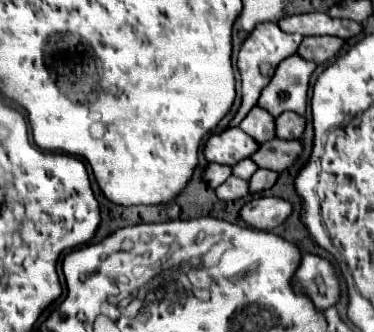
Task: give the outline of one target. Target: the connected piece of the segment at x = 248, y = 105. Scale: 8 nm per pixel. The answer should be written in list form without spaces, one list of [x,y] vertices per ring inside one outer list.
[[[260,23],[254,27],[254,31],[242,41],[240,49],[238,49],[238,59],[236,59],[236,65],[238,65],[238,71],[240,71],[240,77],[242,77],[242,105],[240,109],[236,111],[234,119],[230,121],[228,129],[230,127],[236,127],[244,117],[246,113],[256,105],[264,85],[268,83],[268,79],[272,79],[272,71],[274,67],[284,61],[286,57],[290,57],[292,53],[296,53],[296,47],[302,43],[302,35],[288,35],[288,33],[282,33],[276,23]]]

